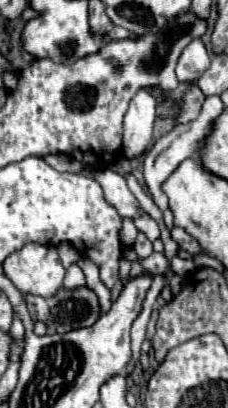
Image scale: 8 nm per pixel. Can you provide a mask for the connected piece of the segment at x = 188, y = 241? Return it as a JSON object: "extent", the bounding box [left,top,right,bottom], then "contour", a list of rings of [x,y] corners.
{"extent":[171,228,203,256],"contour":[[[173,228],[173,230],[171,230],[171,238],[173,238],[183,250],[187,250],[191,256],[197,256],[197,254],[203,252],[201,246],[199,246],[199,242],[197,242],[193,236],[189,236],[183,228]]]}

